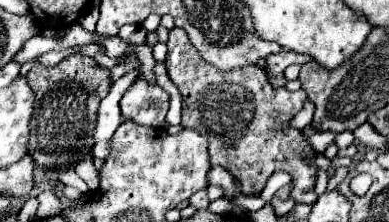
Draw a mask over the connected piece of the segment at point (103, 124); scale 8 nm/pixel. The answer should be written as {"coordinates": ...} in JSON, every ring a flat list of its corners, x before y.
{"coordinates":[[138,69,126,73,124,77,120,77,116,83,112,83,108,95,100,101,98,105,98,119,96,119,96,127,94,127,94,143,98,141,106,141,114,135,114,131,118,129,118,125,122,123,122,115,120,115,120,99,122,93,126,93,126,89,138,79]]}

